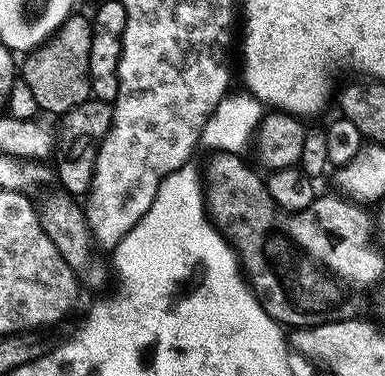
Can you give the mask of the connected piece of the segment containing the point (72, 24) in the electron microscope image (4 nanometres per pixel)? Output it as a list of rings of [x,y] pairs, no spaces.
[[[70,17],[59,24],[58,28],[33,50],[32,56],[38,63],[38,77],[46,84],[50,97],[58,111],[65,111],[75,105],[91,100],[92,78],[90,75],[90,56],[94,26],[91,18]]]

